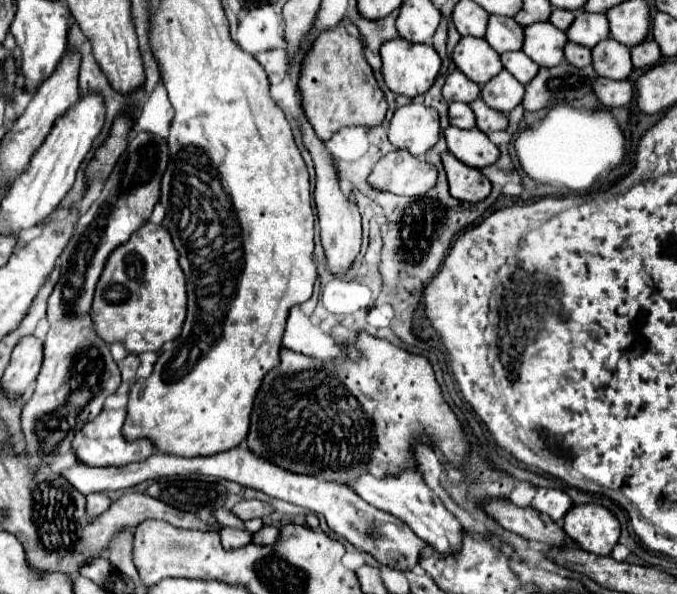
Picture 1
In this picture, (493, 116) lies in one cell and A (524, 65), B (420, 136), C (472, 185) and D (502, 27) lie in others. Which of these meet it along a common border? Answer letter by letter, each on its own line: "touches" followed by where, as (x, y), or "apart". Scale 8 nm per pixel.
A: apart
B: apart
C: apart
D: apart

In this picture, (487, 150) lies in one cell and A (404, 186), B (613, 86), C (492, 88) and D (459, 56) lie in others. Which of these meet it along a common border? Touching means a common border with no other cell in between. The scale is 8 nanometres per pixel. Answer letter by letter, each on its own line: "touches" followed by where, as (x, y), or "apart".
A: apart
B: apart
C: apart
D: apart

